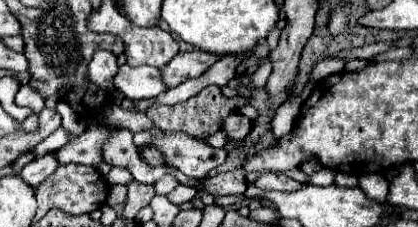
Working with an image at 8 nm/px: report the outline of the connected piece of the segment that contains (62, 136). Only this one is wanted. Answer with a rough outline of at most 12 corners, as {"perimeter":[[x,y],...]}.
{"perimeter":[[63,127],[54,131],[34,152],[36,156],[58,150],[70,141]]}

